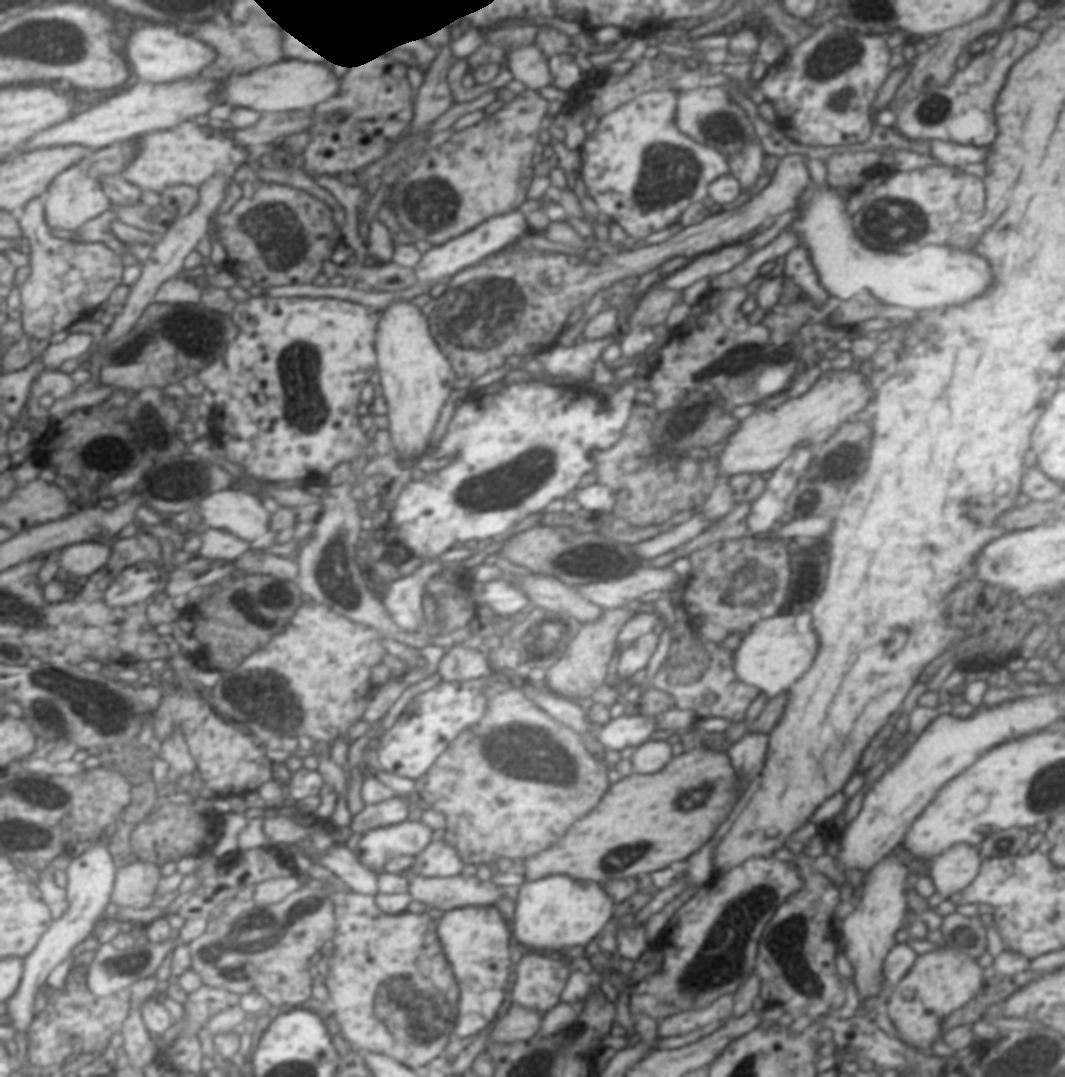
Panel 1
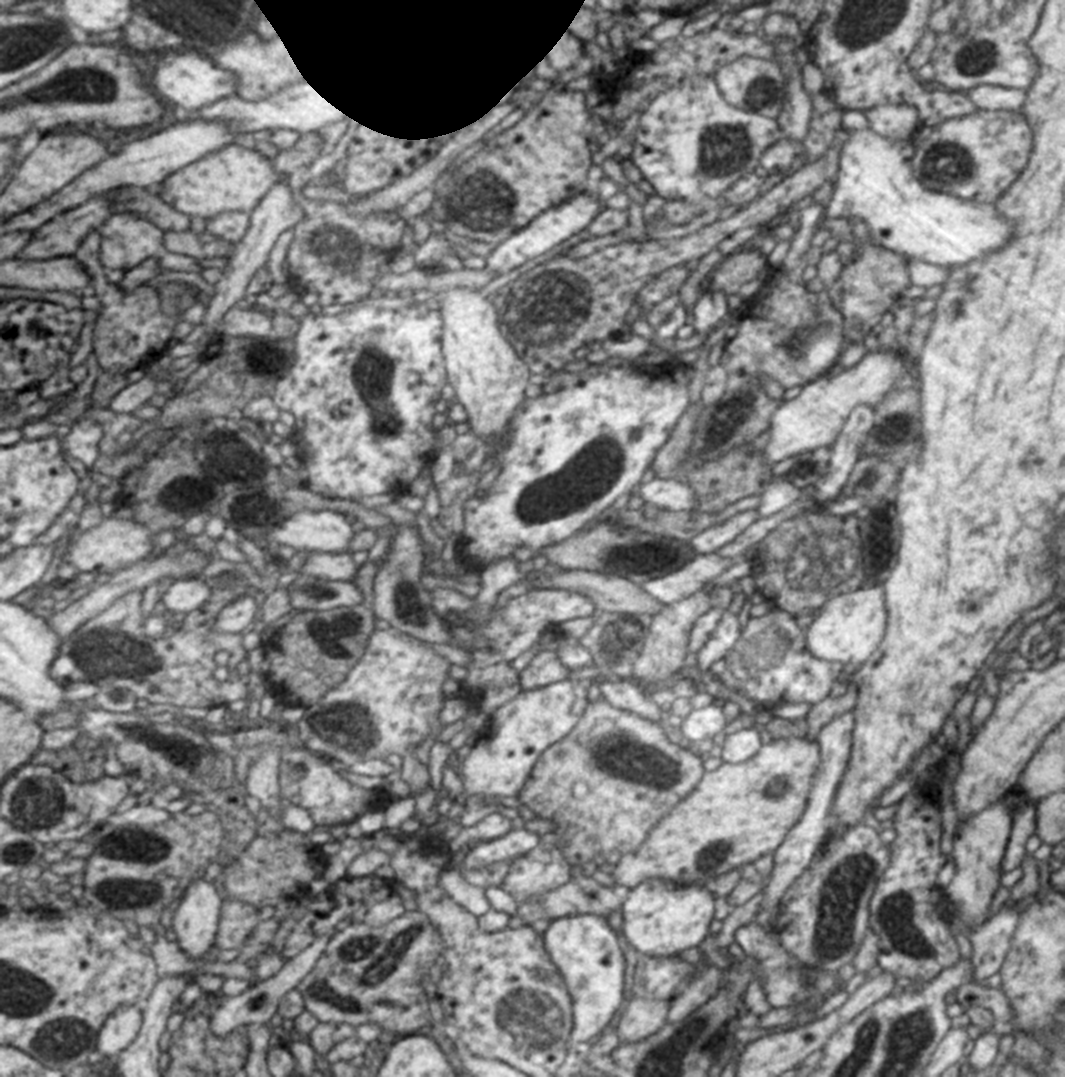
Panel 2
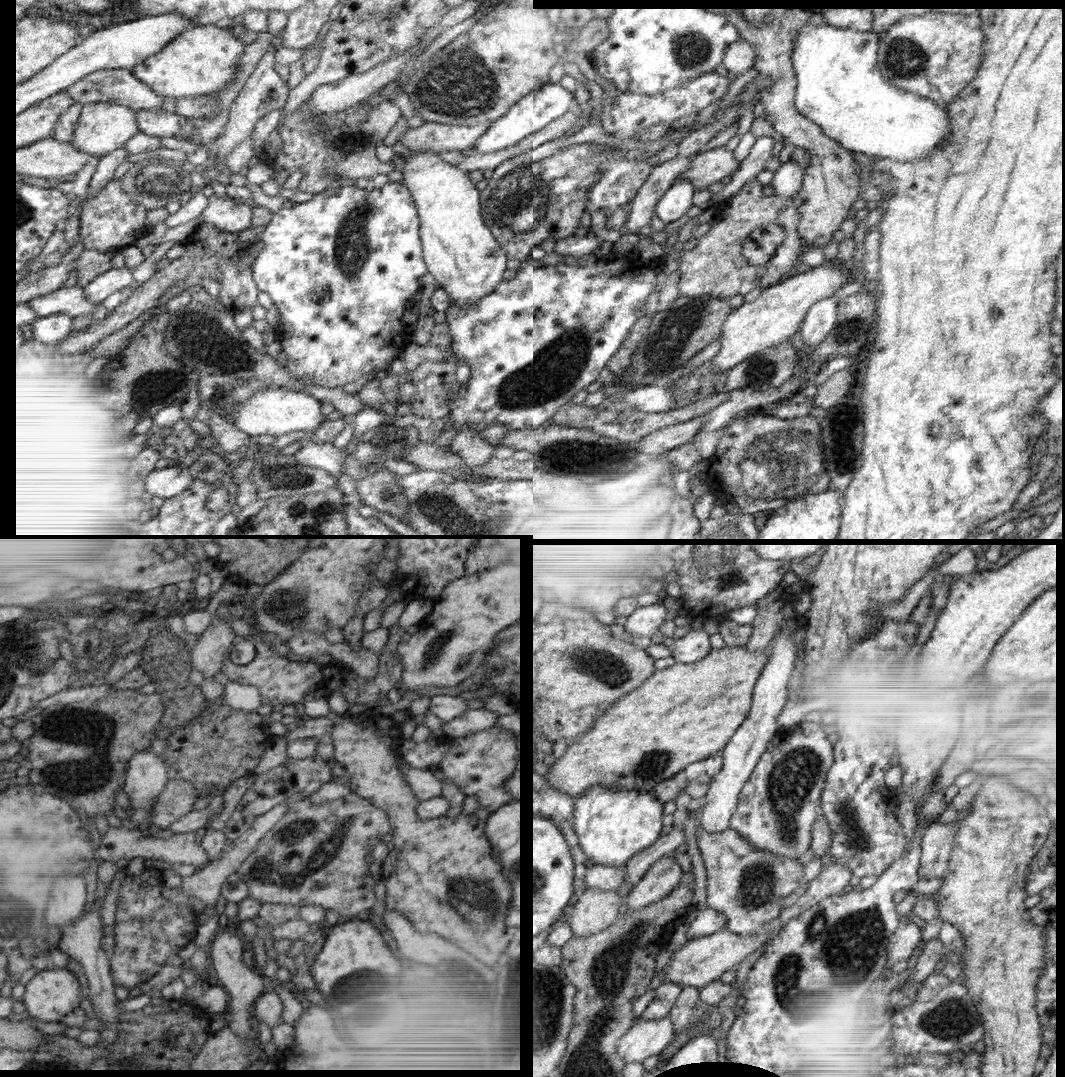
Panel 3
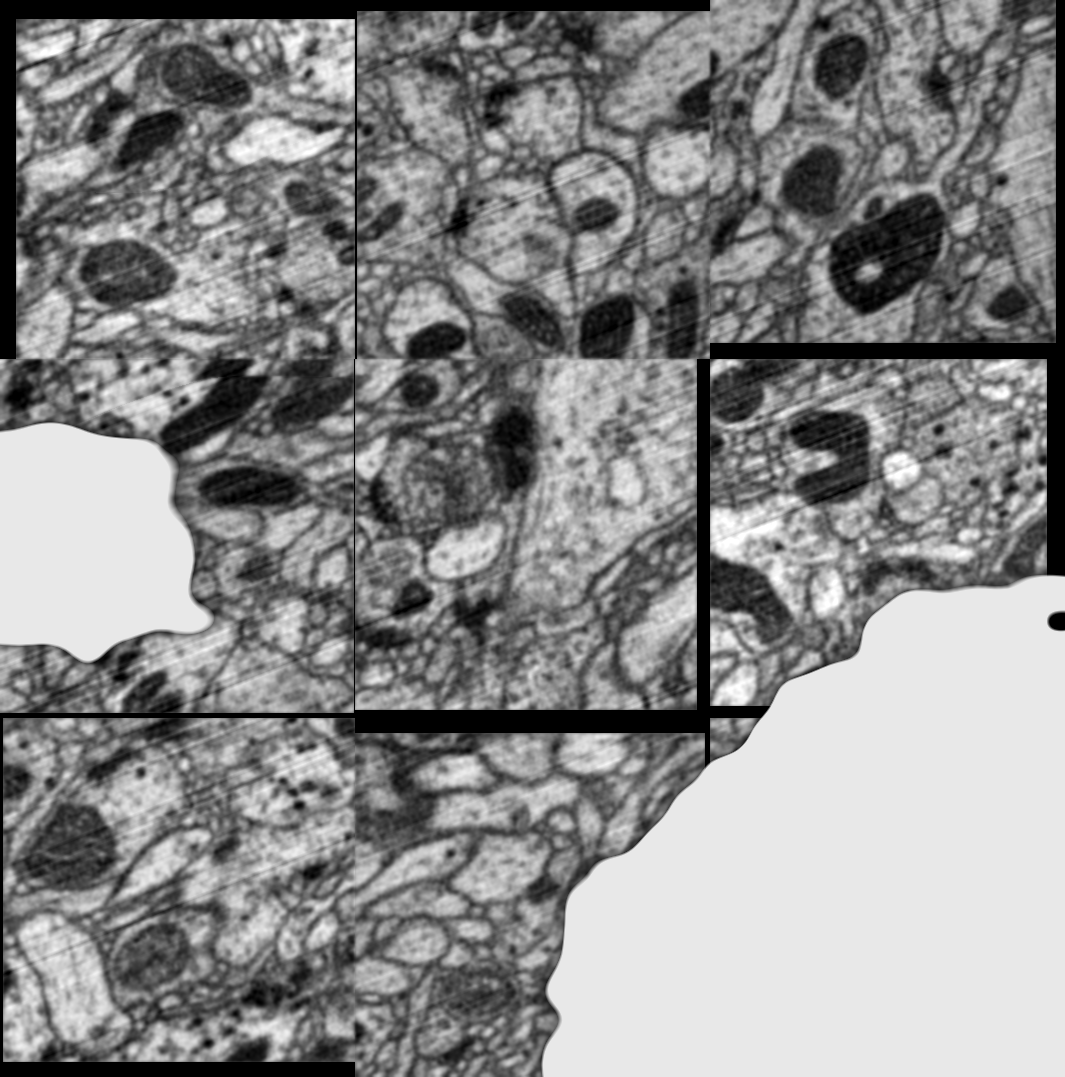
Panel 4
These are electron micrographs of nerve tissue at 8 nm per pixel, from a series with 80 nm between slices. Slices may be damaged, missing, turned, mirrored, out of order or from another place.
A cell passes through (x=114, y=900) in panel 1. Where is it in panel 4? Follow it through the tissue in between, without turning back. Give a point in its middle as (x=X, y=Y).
(x=918, y=505)

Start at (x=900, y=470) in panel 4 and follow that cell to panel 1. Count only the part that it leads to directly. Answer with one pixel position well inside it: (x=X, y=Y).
(x=92, y=877)

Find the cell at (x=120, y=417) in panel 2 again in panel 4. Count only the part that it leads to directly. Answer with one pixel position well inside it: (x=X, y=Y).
(x=32, y=51)

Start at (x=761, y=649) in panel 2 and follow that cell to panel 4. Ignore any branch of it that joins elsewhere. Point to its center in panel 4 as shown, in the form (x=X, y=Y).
(x=395, y=602)

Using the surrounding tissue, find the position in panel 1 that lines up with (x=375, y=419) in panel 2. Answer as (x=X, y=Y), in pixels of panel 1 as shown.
(x=297, y=404)

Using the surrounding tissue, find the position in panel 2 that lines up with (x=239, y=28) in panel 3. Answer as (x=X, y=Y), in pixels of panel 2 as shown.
(x=258, y=143)

